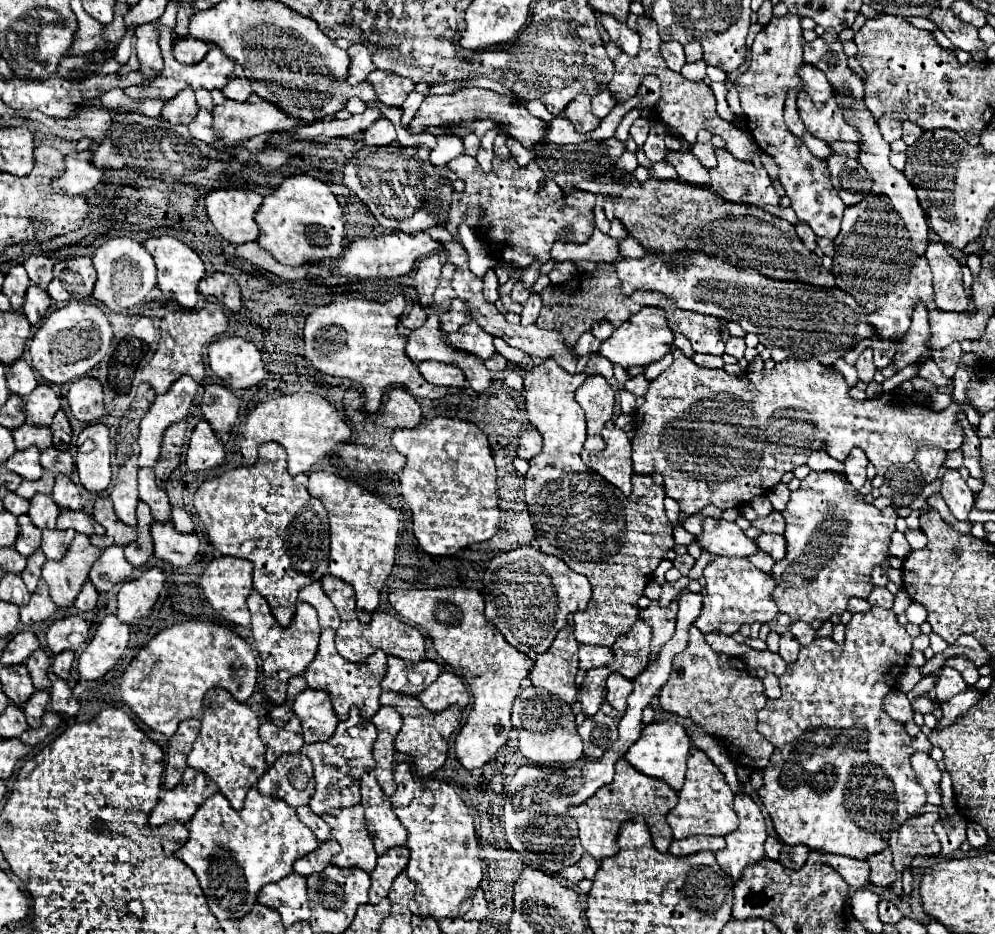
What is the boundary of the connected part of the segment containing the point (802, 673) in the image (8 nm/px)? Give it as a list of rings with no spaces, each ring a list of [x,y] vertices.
[[[872,607],[866,613],[852,615],[842,645],[828,637],[814,639],[800,649],[798,659],[780,677],[782,697],[770,699],[758,713],[758,731],[774,745],[772,761],[762,771],[764,787],[758,795],[786,845],[806,845],[814,851],[868,859],[884,851],[890,833],[926,805],[926,791],[916,781],[910,755],[912,751],[932,749],[932,743],[924,733],[910,739],[904,725],[884,713],[884,695],[896,689],[910,651],[912,637],[898,623],[898,615],[890,609]]]

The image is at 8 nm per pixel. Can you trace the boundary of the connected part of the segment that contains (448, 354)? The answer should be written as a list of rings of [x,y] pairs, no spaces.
[[[432,313],[427,317],[425,324],[418,329],[412,331],[412,335],[408,337],[406,343],[406,353],[414,363],[422,363],[422,361],[440,361],[440,363],[452,363],[452,357],[456,357],[456,353],[464,353],[452,345],[448,345],[448,341],[442,337],[444,331],[440,329],[440,321],[436,319],[436,313]]]

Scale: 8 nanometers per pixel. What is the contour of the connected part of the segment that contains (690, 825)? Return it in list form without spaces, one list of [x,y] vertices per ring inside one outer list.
[[[690,749],[688,755],[688,769],[686,769],[686,783],[678,793],[678,805],[666,815],[666,821],[674,833],[674,839],[684,839],[690,835],[728,835],[738,825],[738,815],[732,809],[734,793],[726,783],[720,769],[700,751]]]

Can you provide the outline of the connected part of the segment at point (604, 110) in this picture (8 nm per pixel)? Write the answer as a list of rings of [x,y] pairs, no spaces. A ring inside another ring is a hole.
[[[608,89],[598,93],[596,97],[592,97],[592,113],[596,113],[596,117],[600,117],[600,119],[604,119],[612,111],[614,105],[616,105],[616,99],[612,97],[612,91],[608,91]]]

